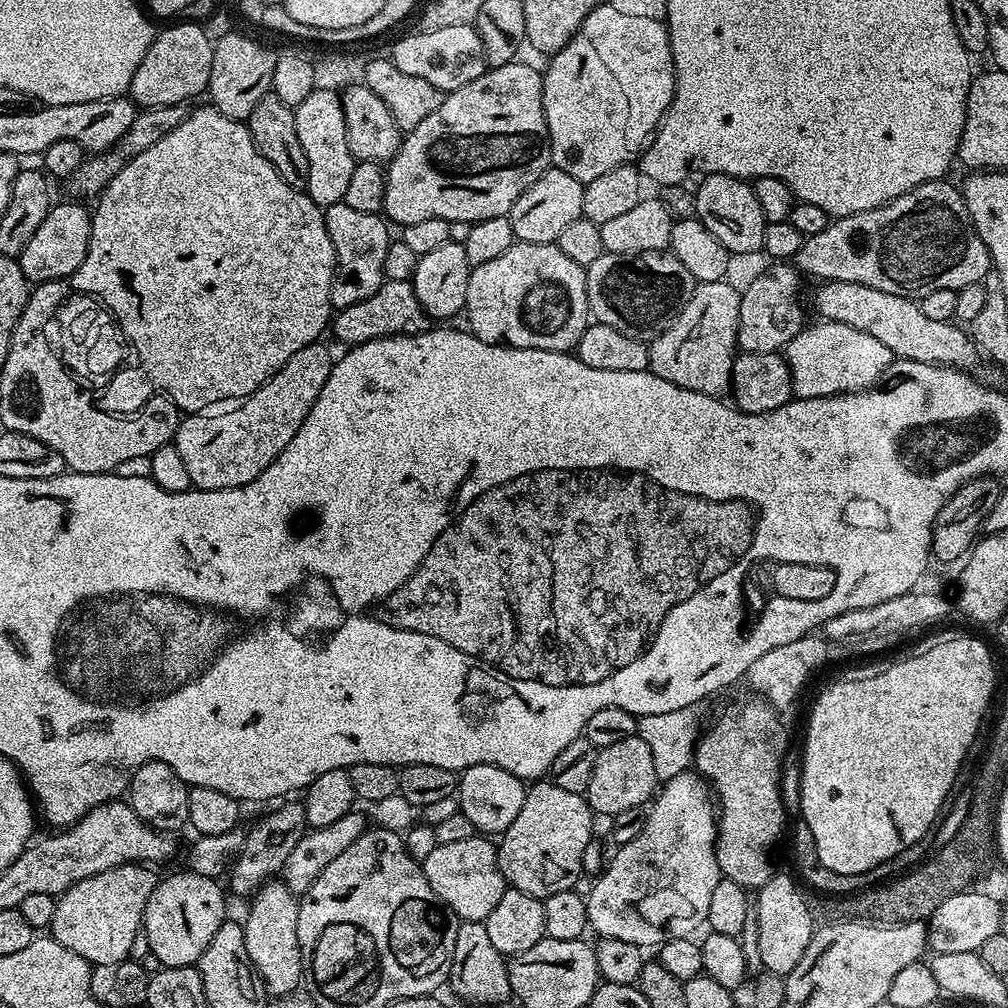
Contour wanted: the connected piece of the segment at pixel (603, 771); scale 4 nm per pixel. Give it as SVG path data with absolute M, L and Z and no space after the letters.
M640 736L622 738L622 742L614 742L614 746L606 746L597 751L590 786L586 793L588 805L592 807L593 813L617 816L622 814L622 810L644 808L657 791L658 781L653 755Z

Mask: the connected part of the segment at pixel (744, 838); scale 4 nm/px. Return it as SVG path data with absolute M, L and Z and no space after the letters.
M764 698L736 700L724 708L724 713L713 722L696 741L694 768L706 778L718 801L716 829L716 857L720 875L725 880L738 882L746 890L759 890L774 874L772 855L784 832L784 800L780 797L780 767L788 752L788 732L780 721L781 713Z

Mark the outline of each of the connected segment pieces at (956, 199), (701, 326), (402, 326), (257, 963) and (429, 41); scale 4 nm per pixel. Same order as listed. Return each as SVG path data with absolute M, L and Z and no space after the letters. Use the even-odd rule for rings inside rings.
M947 179L928 180L924 184L917 186L914 190L910 190L906 194L902 194L898 198L894 198L890 202L878 206L874 210L862 210L849 216L841 216L833 219L822 230L818 230L818 234L804 238L802 250L798 250L794 261L795 267L799 269L805 277L817 276L817 281L820 282L837 280L838 282L850 282L851 284L861 284L862 286L874 286L874 290L886 290L886 294L898 294L899 296L910 296L913 298L930 294L930 290L956 290L962 286L981 283L984 276L992 268L992 259L986 250L986 242L982 242L978 230L972 224L968 207L964 201L963 191L961 191L957 185L955 188L954 185L948 183L949 181Z
M727 279L697 283L690 302L683 304L671 323L651 341L648 366L655 376L674 382L679 388L717 398L731 389L732 364L738 355L736 339L741 289L728 283Z
M385 280L370 298L354 302L354 306L339 309L330 324L333 332L344 346L355 346L367 340L377 340L383 336L412 336L415 332L427 332L433 327L432 317L426 314L418 294L414 294L411 280Z
M273 878L262 885L251 897L248 917L243 917L246 954L268 989L269 997L288 996L296 987L301 987L306 969L302 966L298 946L298 910L300 901L283 882Z
M471 24L412 32L393 46L390 59L394 66L398 66L398 70L414 74L414 78L422 78L430 82L430 86L438 86L438 90L445 94L466 86L466 82L474 82L474 78L486 71L482 38Z

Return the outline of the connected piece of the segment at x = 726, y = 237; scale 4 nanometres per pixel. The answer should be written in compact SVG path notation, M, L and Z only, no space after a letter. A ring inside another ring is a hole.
M710 172L703 177L700 185L695 185L696 214L695 219L701 220L726 246L730 254L736 252L740 256L748 256L751 252L759 253L764 247L765 219L762 214L762 206L758 206L758 198L754 194L752 184L747 180L739 180L737 176L731 176L725 172Z

